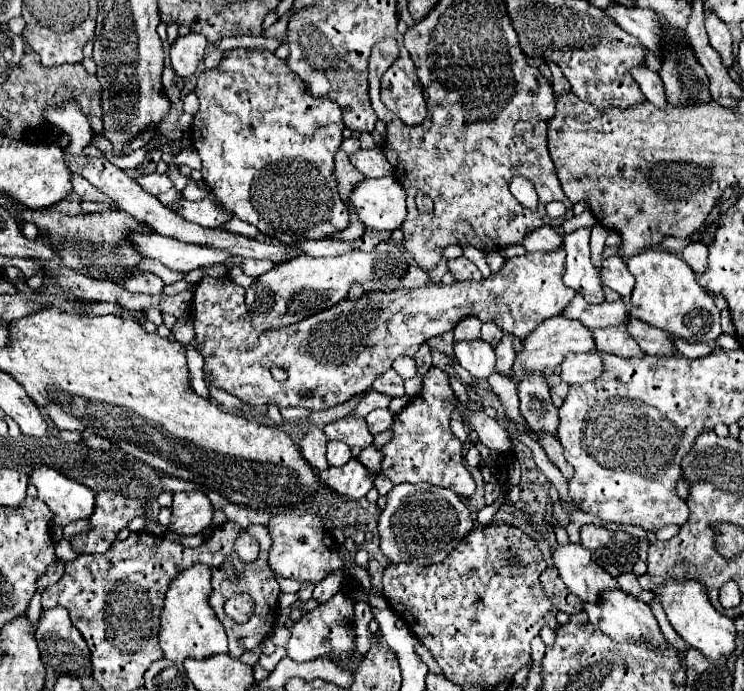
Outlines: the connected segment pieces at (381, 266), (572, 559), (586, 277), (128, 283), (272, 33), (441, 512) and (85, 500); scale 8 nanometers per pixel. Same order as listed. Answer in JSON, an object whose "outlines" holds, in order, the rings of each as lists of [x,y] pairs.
{"outlines":[[[[382,241],[372,253],[350,251],[340,257],[316,259],[310,255],[300,255],[288,263],[280,263],[272,267],[268,273],[254,279],[250,289],[246,291],[246,307],[252,319],[252,327],[256,331],[268,331],[292,325],[304,317],[320,313],[348,295],[348,289],[354,281],[366,279],[366,291],[392,291],[400,287],[400,277],[404,269],[408,269],[408,261],[404,259],[402,245],[396,247],[390,241]]],[[[558,545],[552,557],[566,587],[582,601],[598,603],[604,591],[620,587],[614,577],[604,573],[604,569],[592,561],[588,549],[582,545]]],[[[578,229],[564,235],[566,247],[566,273],[564,285],[576,289],[588,303],[604,301],[604,289],[596,267],[590,261],[590,249],[586,243],[588,229]]],[[[140,273],[140,275],[124,281],[124,289],[132,291],[132,293],[156,295],[156,293],[162,293],[162,287],[164,287],[164,281],[152,273]]],[[[290,7],[274,25],[270,25],[266,31],[264,31],[264,37],[274,37],[274,39],[282,39],[286,35],[286,25],[288,25],[288,19],[292,17],[294,13],[294,7]]],[[[400,483],[388,493],[388,503],[378,519],[380,551],[392,563],[440,563],[472,529],[470,509],[452,489],[428,483]]],[[[36,467],[30,475],[38,497],[56,515],[54,523],[66,527],[72,521],[90,519],[94,513],[94,491],[50,467]]]]}

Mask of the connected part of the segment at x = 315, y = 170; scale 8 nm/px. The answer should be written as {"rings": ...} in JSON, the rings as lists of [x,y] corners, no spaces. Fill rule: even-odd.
{"rings":[[[232,49],[228,53],[228,57],[220,61],[218,67],[202,71],[198,75],[194,93],[200,99],[200,109],[194,115],[194,135],[200,135],[200,137],[192,137],[192,139],[194,139],[194,149],[198,151],[198,155],[202,159],[202,181],[234,217],[238,217],[250,225],[256,225],[264,235],[276,237],[280,243],[286,243],[286,245],[296,243],[296,241],[306,241],[306,239],[332,237],[334,233],[340,233],[350,225],[350,211],[338,195],[338,185],[336,185],[336,177],[334,177],[334,155],[342,143],[342,131],[344,131],[342,111],[334,101],[328,101],[324,97],[312,97],[308,93],[304,81],[288,69],[286,61],[274,57],[270,51],[252,53],[248,49]]]}

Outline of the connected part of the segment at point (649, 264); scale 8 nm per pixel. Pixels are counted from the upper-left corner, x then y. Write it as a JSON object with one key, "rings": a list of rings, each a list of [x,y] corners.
{"rings":[[[648,249],[640,255],[630,257],[626,265],[636,277],[636,285],[630,297],[632,317],[686,341],[712,343],[722,335],[720,311],[716,309],[708,293],[704,293],[704,289],[698,285],[694,271],[686,261],[682,261],[682,257],[662,249]]]}

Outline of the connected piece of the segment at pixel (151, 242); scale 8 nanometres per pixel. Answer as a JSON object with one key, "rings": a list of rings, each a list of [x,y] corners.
{"rings":[[[132,233],[128,239],[136,247],[136,251],[140,251],[144,257],[158,259],[166,267],[182,273],[188,273],[198,267],[238,263],[238,259],[234,259],[230,253],[224,253],[216,247],[184,245],[182,241],[162,237],[158,233]]]}

